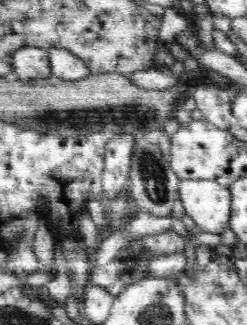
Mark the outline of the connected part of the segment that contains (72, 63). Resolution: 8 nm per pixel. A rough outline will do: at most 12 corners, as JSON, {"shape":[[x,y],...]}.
{"shape":[[48,50],[51,75],[66,82],[91,76],[72,52]]}

